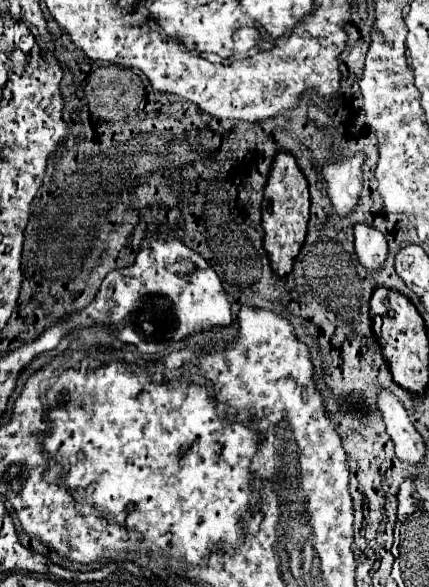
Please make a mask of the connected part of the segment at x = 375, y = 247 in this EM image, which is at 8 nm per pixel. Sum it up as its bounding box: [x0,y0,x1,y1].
[354,224,388,270]

